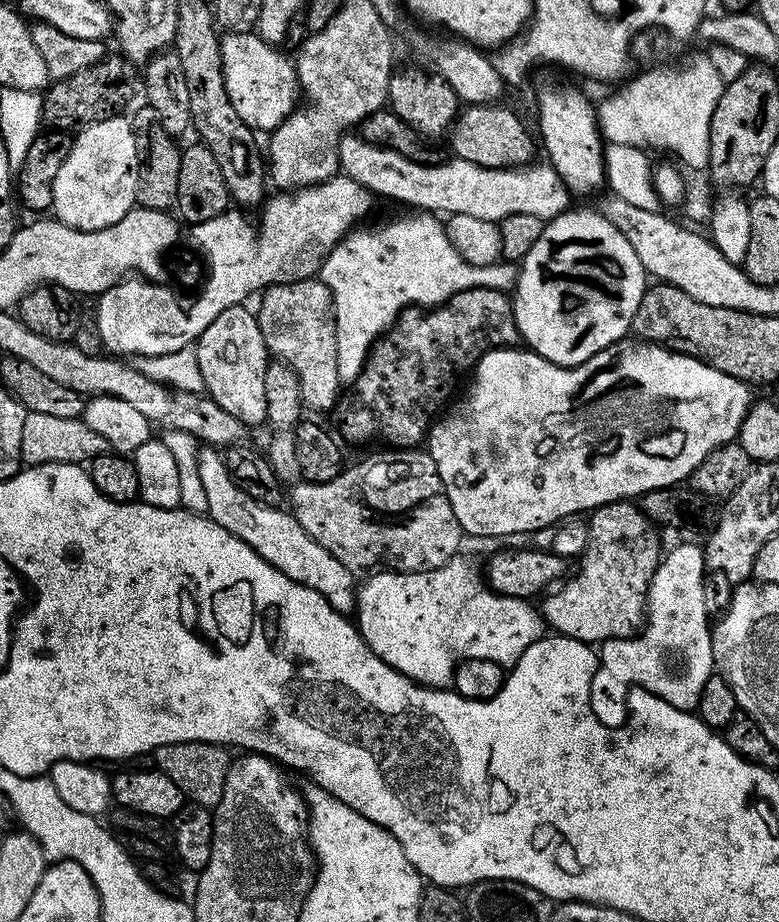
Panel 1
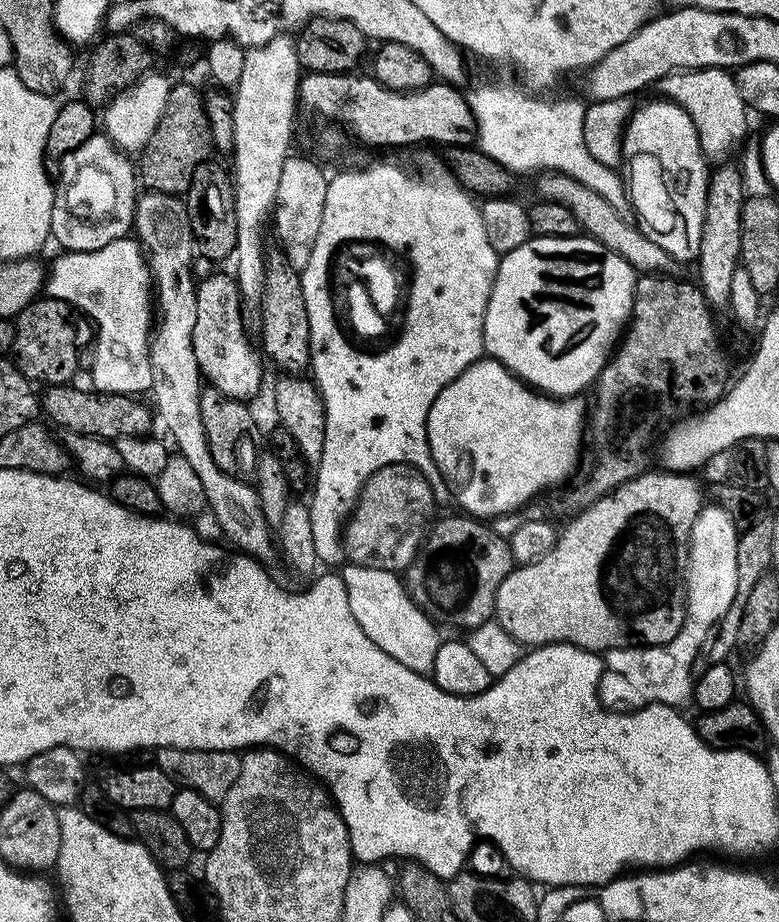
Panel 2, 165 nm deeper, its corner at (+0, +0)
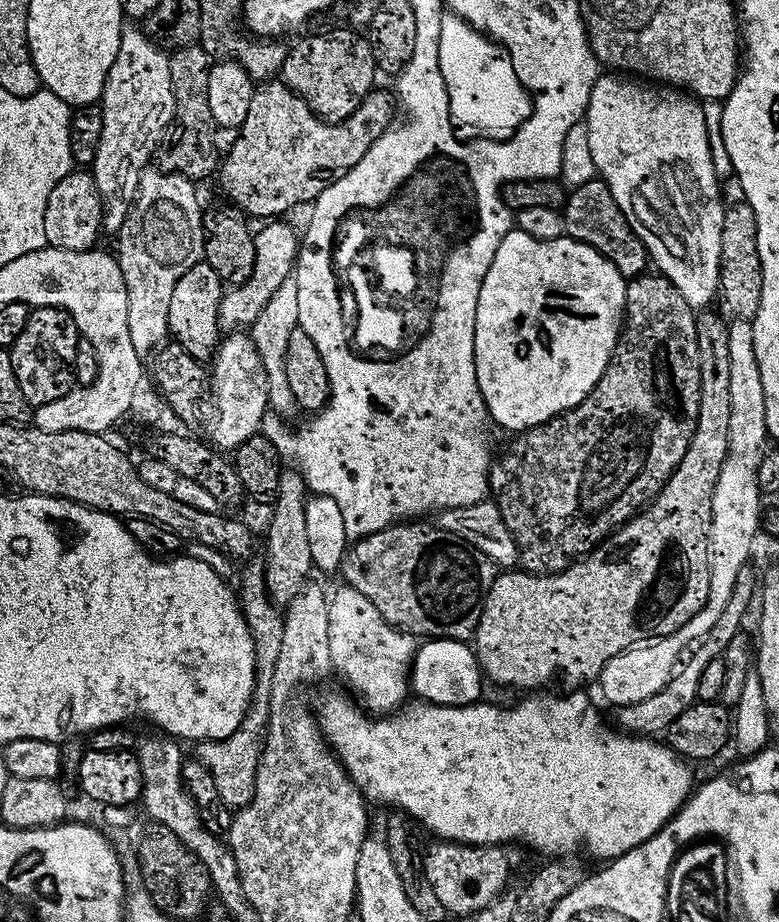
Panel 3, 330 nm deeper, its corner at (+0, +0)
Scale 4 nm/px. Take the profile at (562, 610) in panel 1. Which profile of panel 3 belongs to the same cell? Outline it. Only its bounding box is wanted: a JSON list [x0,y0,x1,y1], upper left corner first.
[474,310,730,688]

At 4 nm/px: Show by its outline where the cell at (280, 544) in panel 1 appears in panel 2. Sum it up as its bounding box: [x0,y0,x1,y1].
[134,191,274,562]

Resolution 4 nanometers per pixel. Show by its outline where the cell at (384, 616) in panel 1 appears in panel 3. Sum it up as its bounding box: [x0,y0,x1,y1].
[328,586,418,714]

